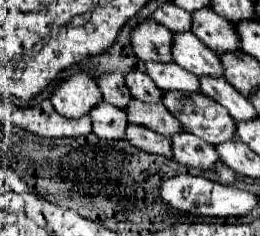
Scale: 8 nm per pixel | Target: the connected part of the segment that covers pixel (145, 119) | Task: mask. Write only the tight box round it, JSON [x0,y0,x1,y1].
[128,99,182,137]

